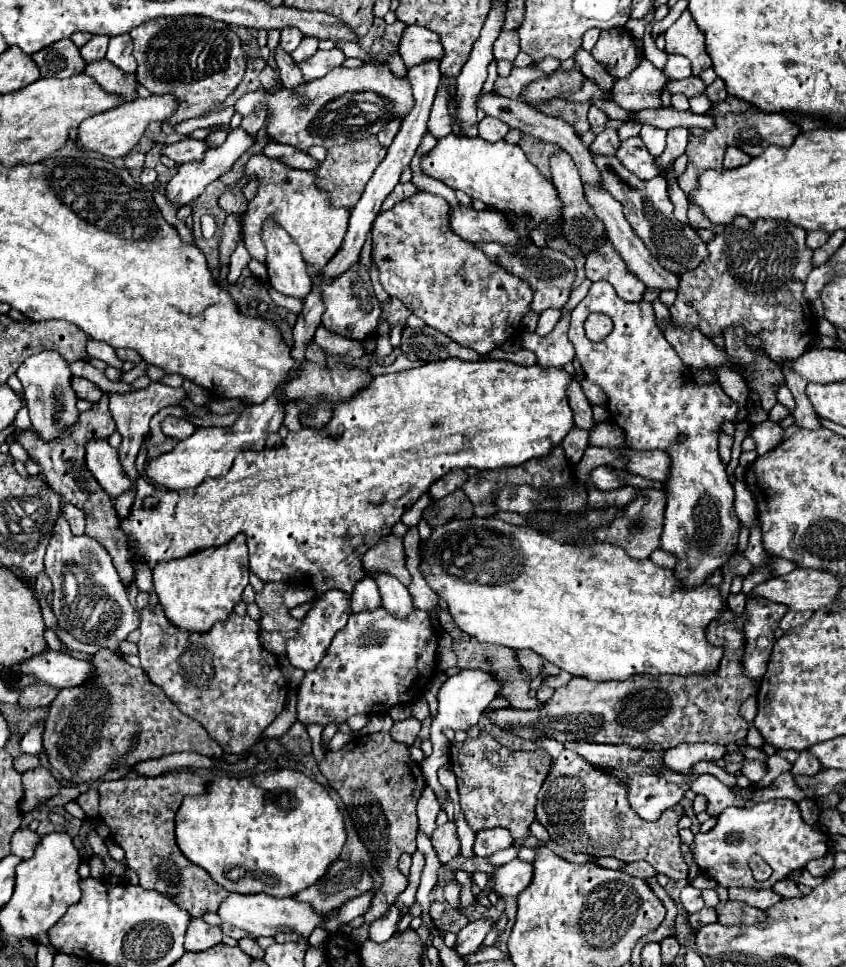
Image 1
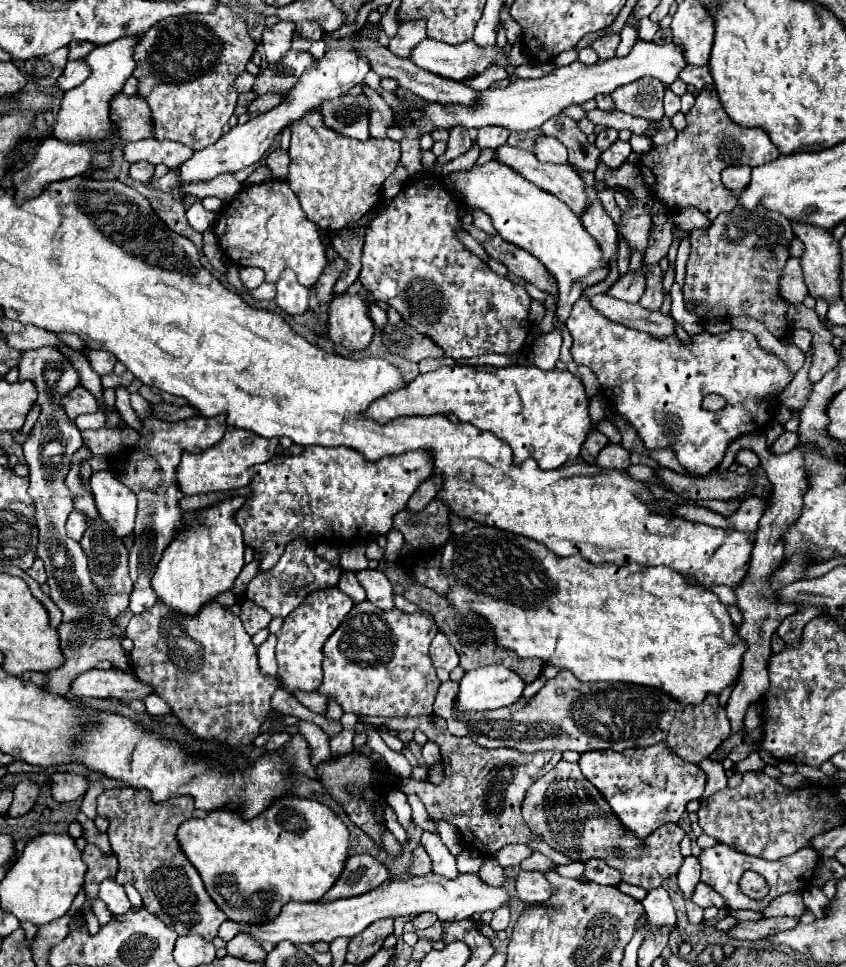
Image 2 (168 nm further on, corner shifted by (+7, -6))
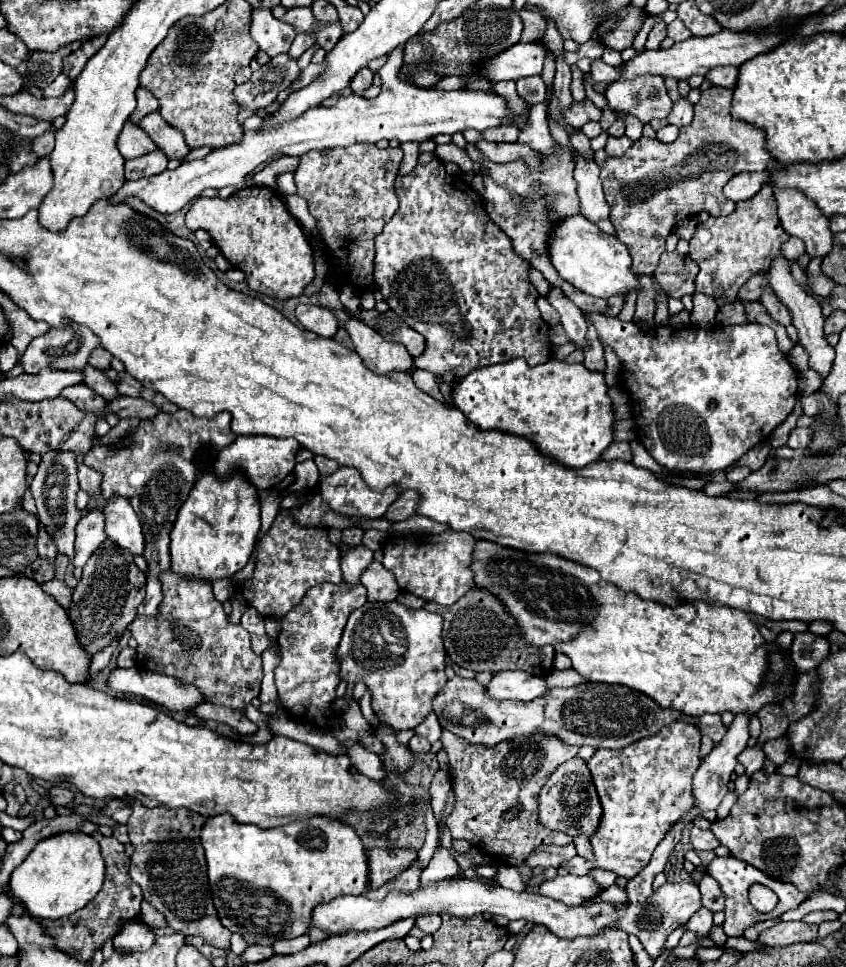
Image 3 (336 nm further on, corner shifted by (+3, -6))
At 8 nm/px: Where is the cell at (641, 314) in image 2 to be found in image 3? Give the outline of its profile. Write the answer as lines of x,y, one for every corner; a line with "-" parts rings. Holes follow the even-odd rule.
556,144
556,156
540,156
540,172
528,170
524,162
508,162
508,164
494,164
488,158
480,162
480,174
484,178
484,206
492,222
496,222
512,240
516,254
528,260
536,270
544,274
544,278
560,288
568,300
572,300
582,312
594,314
606,310
606,300
588,296
576,290
572,284
564,282
552,262
548,262
548,238
552,230
562,222
562,218
570,218
580,214
580,200
576,198
576,180
574,180
574,160
568,146

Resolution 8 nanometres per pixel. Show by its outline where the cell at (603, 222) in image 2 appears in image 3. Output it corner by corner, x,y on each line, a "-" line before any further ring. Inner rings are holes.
578,152
578,156
576,156
574,178
578,180
578,196
580,196
582,216
586,216
590,222
608,218
610,206
602,192
598,166
594,160
588,160
582,152

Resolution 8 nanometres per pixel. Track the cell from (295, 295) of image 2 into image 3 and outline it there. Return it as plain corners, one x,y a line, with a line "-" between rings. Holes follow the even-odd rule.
300,304
296,308
296,318
308,332
314,332
322,338
334,338
334,334
338,332
338,318
328,308

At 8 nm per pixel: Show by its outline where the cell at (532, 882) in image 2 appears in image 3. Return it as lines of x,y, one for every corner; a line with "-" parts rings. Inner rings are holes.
574,874
556,876
554,880
548,880
540,886
540,894
572,906
594,900
600,892
602,886
592,876
574,876

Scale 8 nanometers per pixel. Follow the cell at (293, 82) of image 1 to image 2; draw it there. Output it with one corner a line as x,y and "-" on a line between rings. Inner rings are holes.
310,110
290,124
290,176
288,184
300,198
306,216
326,232
336,232
382,202
382,184
398,168
400,144
394,140
356,140
328,130
318,110

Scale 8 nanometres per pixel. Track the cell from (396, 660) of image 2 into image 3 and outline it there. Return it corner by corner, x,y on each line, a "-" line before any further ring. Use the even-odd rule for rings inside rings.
366,602
354,610
338,646
340,674
346,682
364,682
372,692
372,710
394,730
416,728
432,712
432,698
446,684
442,618
428,610
410,610
398,602

